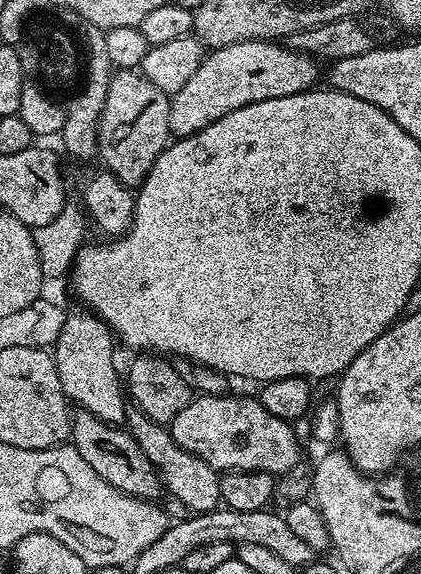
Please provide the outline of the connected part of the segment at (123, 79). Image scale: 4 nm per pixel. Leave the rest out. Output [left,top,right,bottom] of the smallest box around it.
[98,69,171,188]

